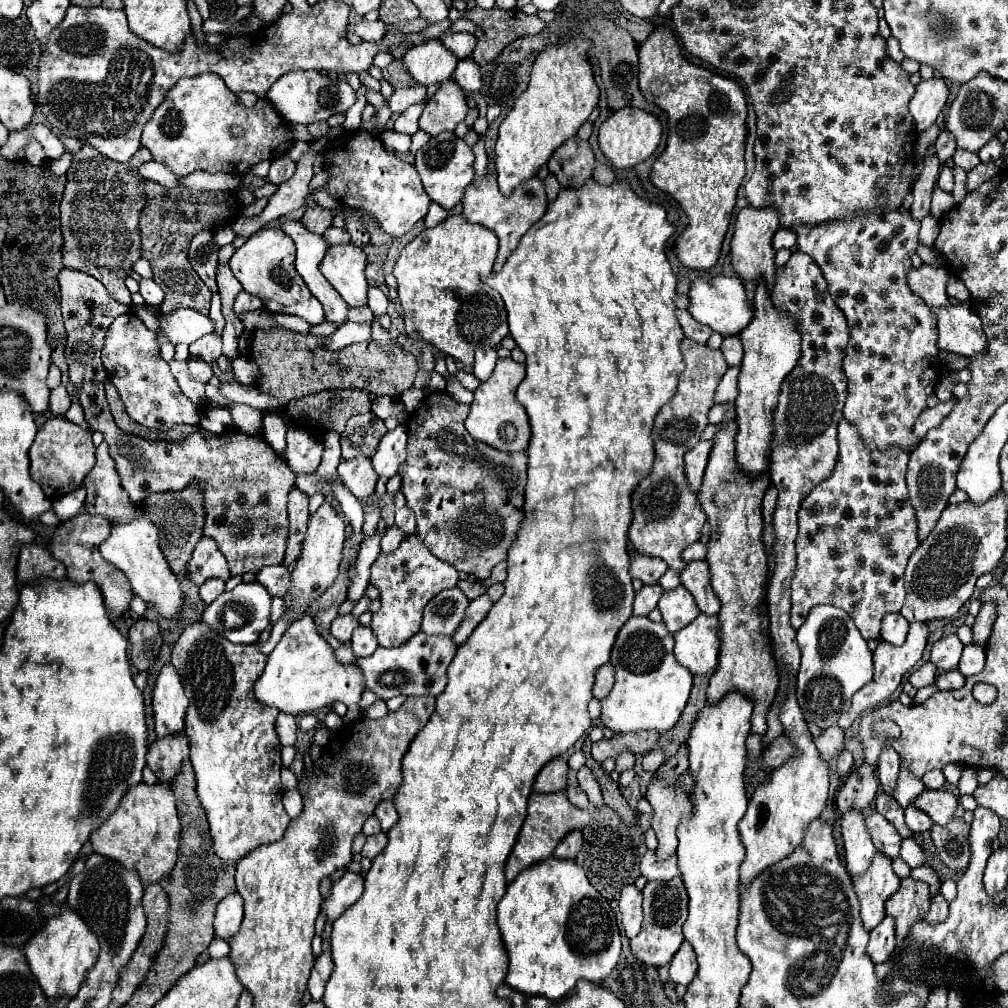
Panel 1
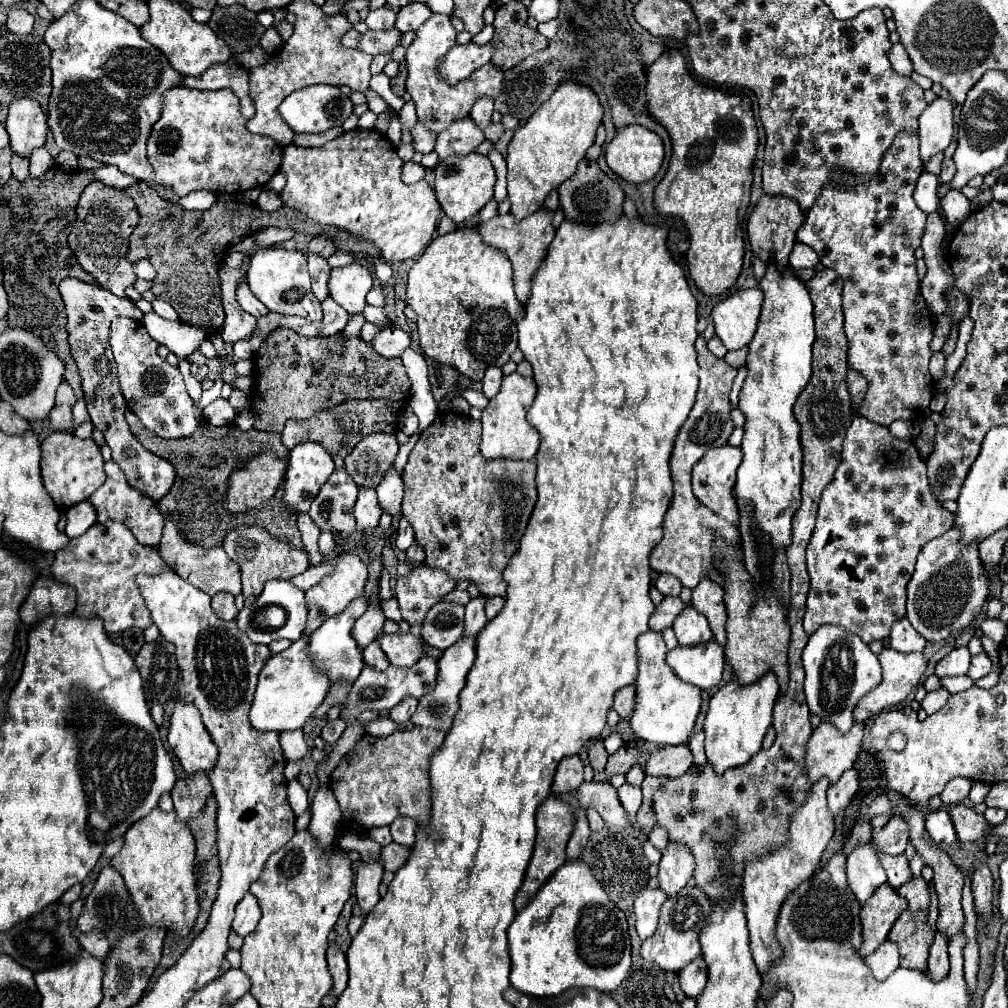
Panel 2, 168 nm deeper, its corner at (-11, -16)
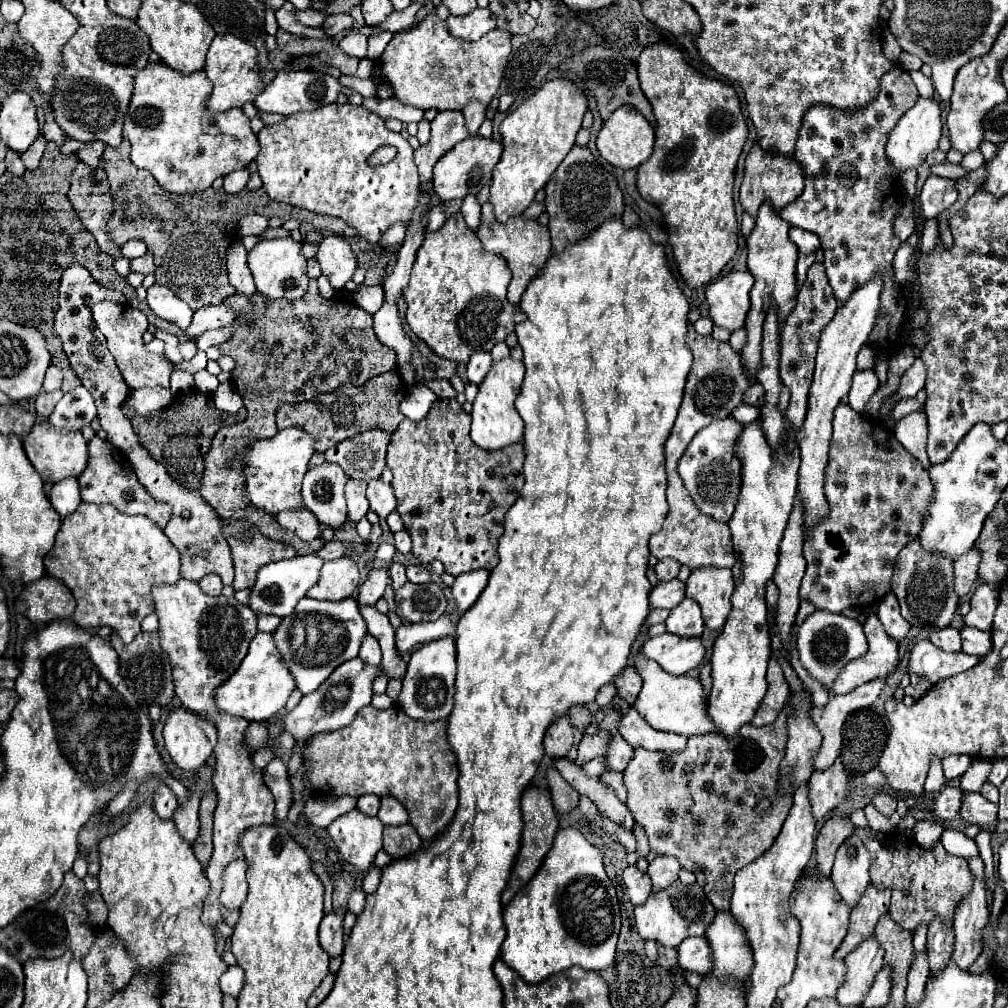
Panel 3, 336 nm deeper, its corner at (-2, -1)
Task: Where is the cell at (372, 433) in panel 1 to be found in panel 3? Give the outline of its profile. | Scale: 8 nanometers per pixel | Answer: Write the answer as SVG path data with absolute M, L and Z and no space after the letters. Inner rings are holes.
M370 429L358 433L324 451L326 463L336 463L352 479L372 481L378 479L386 467L386 447L390 435L382 429Z

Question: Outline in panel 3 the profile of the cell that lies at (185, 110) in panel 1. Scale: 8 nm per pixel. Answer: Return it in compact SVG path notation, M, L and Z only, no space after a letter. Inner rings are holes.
M148 63L134 77L134 91L124 121L124 137L132 145L130 159L138 169L146 169L170 193L196 193L212 185L216 177L224 177L236 169L244 169L260 151L258 139L250 129L250 119L242 109L230 109L224 113L210 113L204 103L212 93L212 81L204 71L182 75L164 63Z

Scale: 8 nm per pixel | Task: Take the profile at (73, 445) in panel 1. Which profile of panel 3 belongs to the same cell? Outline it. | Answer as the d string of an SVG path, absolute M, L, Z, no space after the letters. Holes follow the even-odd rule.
M40 421L32 427L32 431L28 433L28 437L22 443L24 443L24 451L30 459L30 463L42 475L42 479L48 483L58 483L66 477L78 477L82 473L82 469L86 469L88 443L84 441L80 431L56 429L48 421Z

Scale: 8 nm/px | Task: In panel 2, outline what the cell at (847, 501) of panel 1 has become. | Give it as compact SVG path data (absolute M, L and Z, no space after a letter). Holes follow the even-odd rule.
M855 416L843 440L841 456L833 482L823 490L815 532L807 546L811 590L803 626L811 636L823 624L839 624L845 630L859 634L865 644L871 644L875 640L885 640L893 622L905 618L907 584L919 550L953 526L953 514L933 500L925 474L925 460L919 456L911 438L897 438L895 458L895 436L889 428L863 416Z

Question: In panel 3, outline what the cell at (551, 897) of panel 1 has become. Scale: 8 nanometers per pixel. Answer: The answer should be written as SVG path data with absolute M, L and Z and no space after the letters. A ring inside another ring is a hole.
M560 829L538 873L506 905L504 923L508 935L502 959L528 983L540 983L574 965L590 971L612 965L620 931L620 905L604 871L600 849L590 845L578 829Z

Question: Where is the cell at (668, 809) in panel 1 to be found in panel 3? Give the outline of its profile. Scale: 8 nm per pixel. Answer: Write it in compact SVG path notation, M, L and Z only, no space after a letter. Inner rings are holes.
M656 857L648 865L648 875L652 879L652 891L662 891L678 879L680 863L674 857Z

